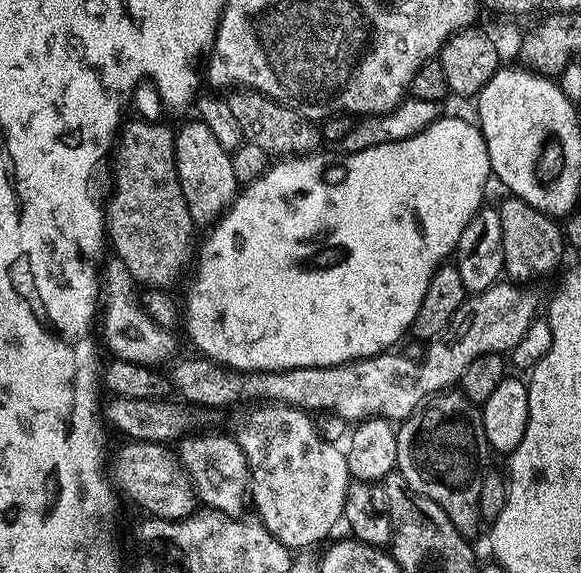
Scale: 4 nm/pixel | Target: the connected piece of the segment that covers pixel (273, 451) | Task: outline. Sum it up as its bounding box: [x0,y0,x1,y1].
[238,404,350,550]

